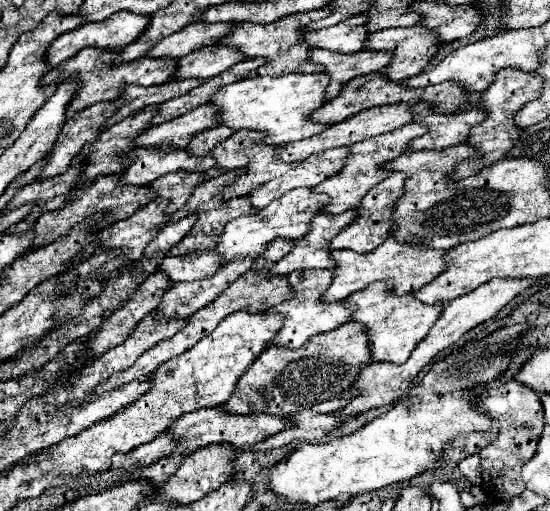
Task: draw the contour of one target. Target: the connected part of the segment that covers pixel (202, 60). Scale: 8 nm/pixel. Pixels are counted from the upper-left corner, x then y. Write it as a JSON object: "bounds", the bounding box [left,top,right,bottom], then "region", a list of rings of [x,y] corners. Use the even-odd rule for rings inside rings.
{"bounds":[176,47,246,79],"region":[[[202,47],[198,51],[192,51],[190,55],[178,59],[176,79],[196,77],[196,79],[210,79],[214,75],[220,75],[228,67],[234,67],[236,63],[246,61],[240,57],[240,51],[236,47]]]}

